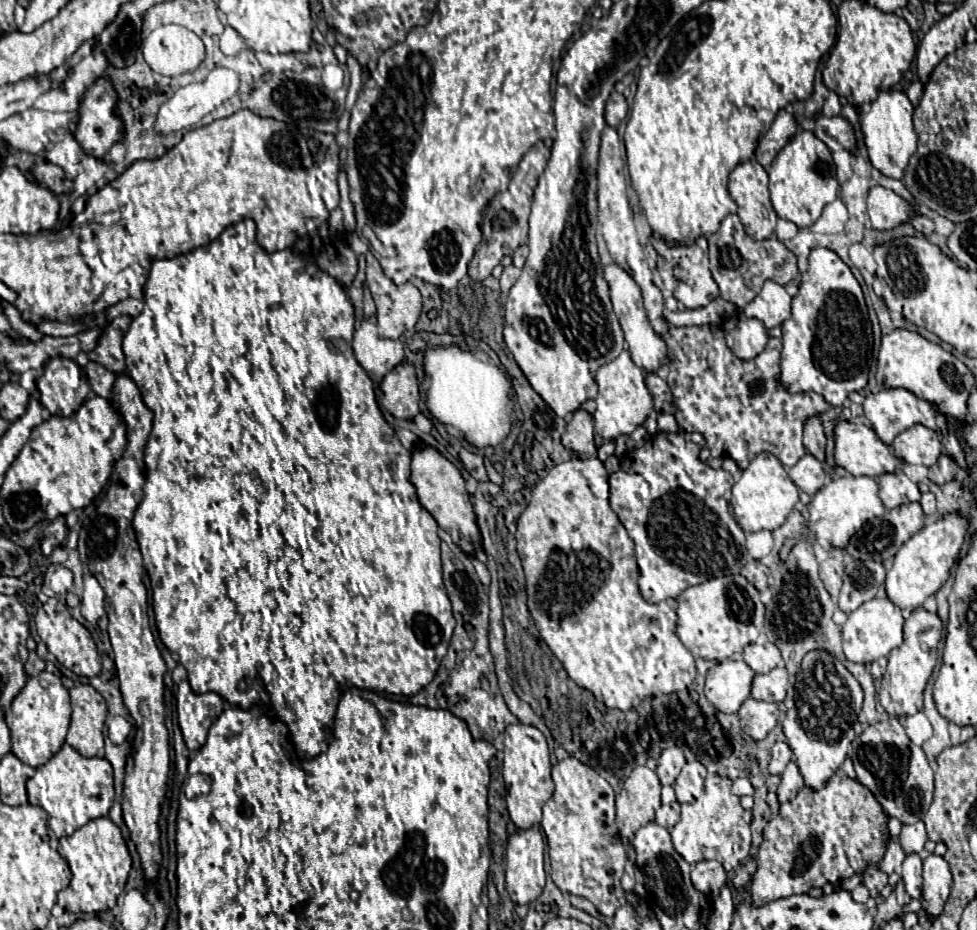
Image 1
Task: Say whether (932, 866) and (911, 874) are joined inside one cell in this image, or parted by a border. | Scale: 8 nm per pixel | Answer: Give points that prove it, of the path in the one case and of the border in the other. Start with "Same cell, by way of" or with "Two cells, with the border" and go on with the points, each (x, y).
Two cells, with the border (920, 899), (922, 898), (923, 856)

